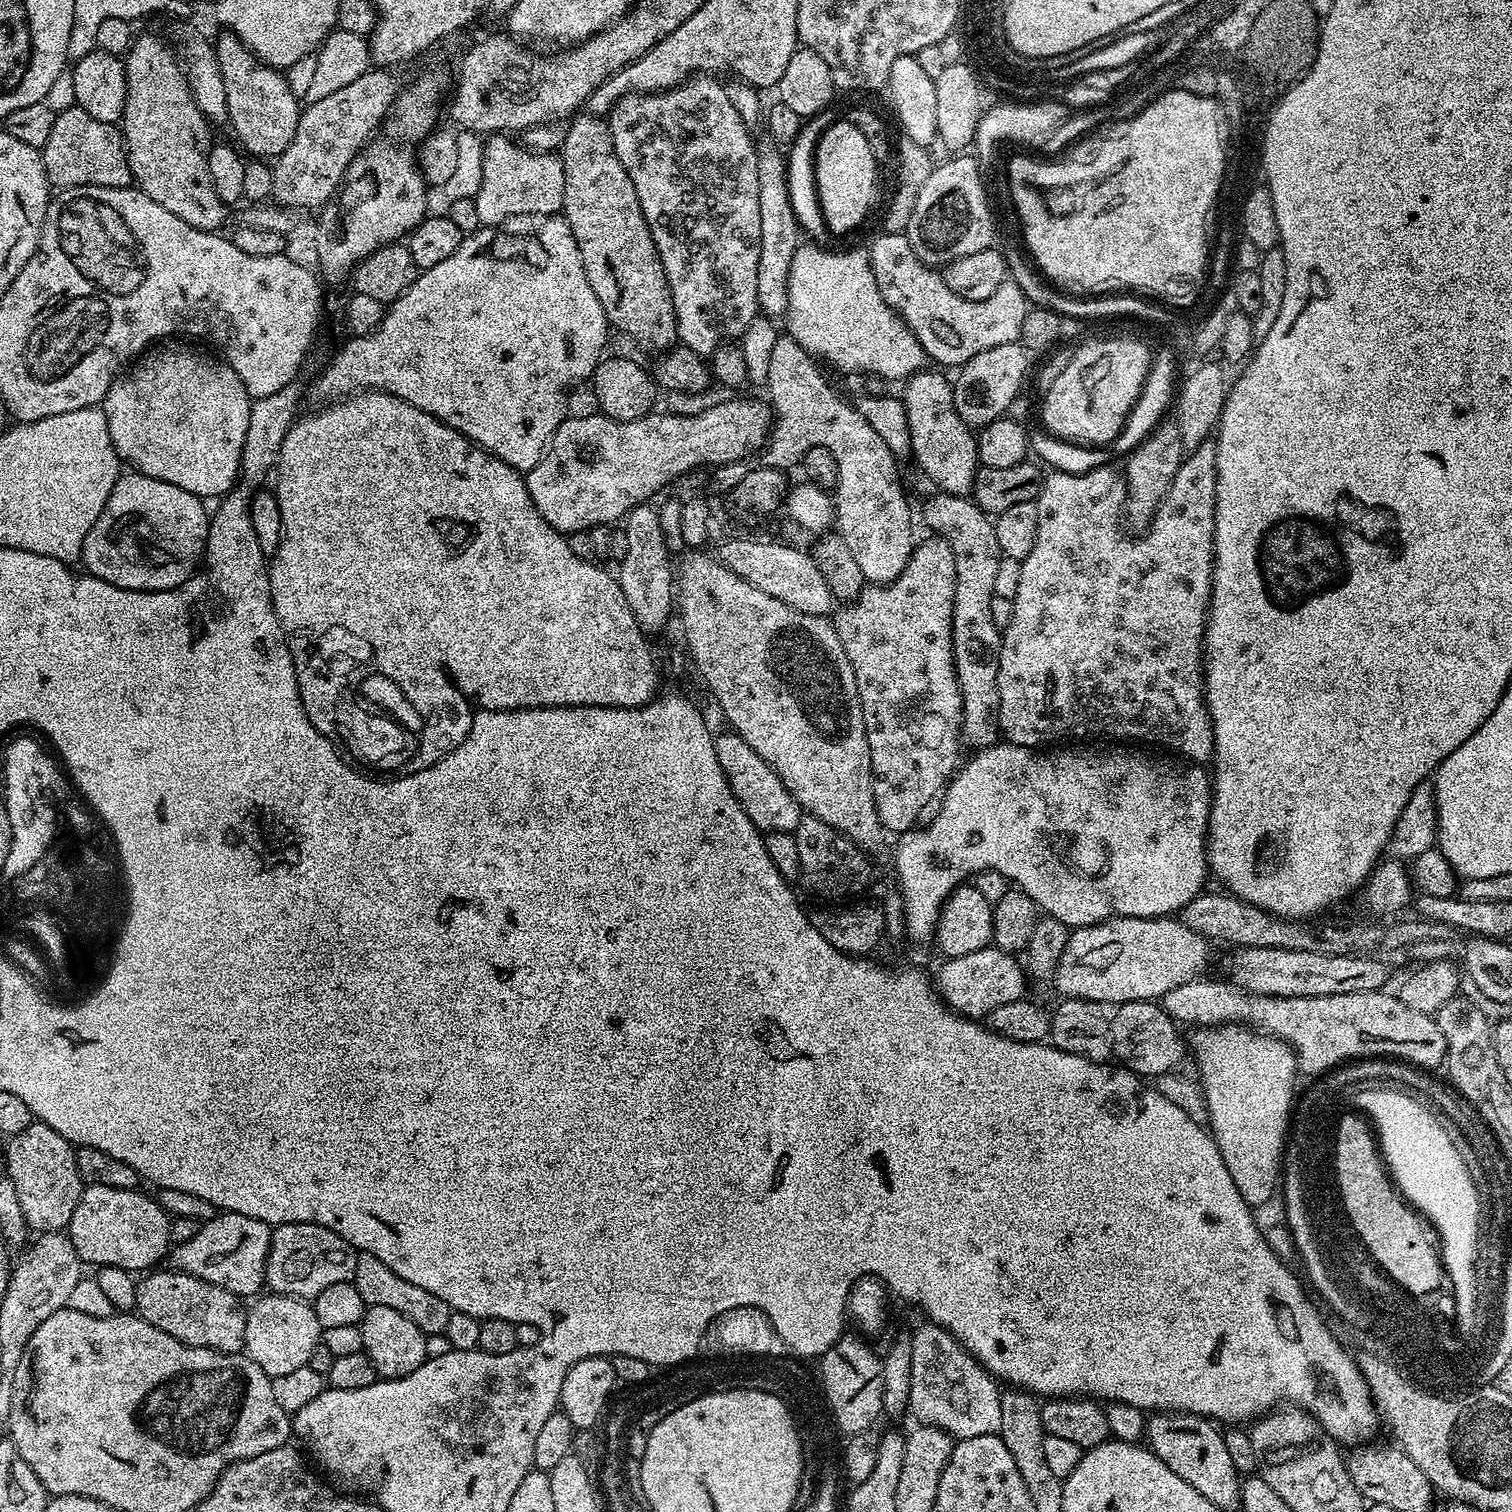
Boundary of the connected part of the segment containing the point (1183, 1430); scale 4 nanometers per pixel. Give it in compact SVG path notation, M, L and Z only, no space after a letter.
M1156 1412L1147 1417L1146 1444L1152 1453L1166 1462L1178 1478L1190 1482L1198 1494L1210 1498L1220 1509L1228 1510L1240 1503L1242 1476L1236 1472L1223 1438L1224 1432L1215 1423L1191 1412Z

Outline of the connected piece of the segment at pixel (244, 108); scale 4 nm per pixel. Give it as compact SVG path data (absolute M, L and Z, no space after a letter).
M231 34L220 35L214 40L216 60L225 82L228 124L240 139L239 147L245 153L253 152L260 156L256 158L281 156L286 146L294 142L294 130L298 130L302 104L298 99L297 89L295 92L288 85L288 80L284 77L287 75L281 69L261 64L260 59L238 37Z

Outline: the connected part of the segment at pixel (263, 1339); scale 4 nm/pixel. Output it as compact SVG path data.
M261 1295L255 1301L257 1304L247 1309L243 1351L270 1377L308 1367L314 1350L322 1343L318 1314L314 1314L309 1301L301 1300L299 1296L267 1295Z

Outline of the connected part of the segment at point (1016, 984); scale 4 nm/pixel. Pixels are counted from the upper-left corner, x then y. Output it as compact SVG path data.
M995 946L974 950L974 954L954 956L934 972L934 987L941 1000L954 1012L969 1018L986 1018L998 1006L1025 999L1025 969L1015 955Z

